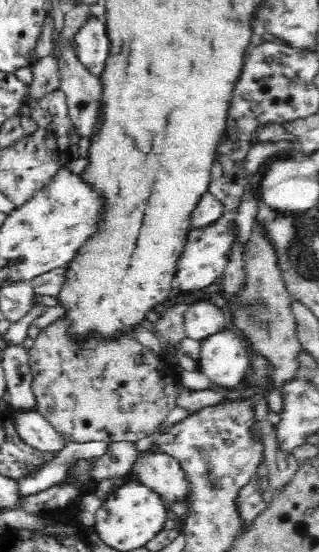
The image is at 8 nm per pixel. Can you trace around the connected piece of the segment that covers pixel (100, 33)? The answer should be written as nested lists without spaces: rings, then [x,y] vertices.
[[[91,16],[75,34],[81,64],[97,77],[104,72],[105,64],[108,63],[112,52],[105,20],[103,17]]]

